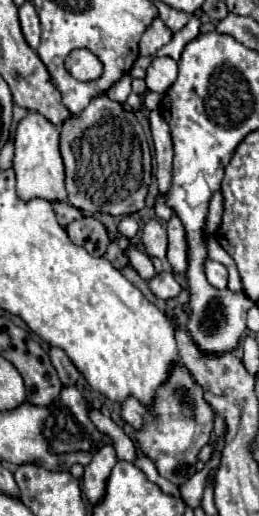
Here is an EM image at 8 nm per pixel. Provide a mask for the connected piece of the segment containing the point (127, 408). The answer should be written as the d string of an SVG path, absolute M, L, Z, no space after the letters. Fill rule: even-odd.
M128 398L122 404L122 420L126 420L128 424L132 424L136 430L144 428L144 420L146 420L148 410L136 400L136 398Z

